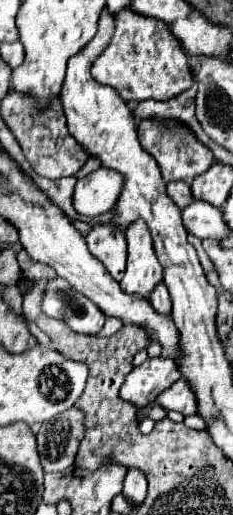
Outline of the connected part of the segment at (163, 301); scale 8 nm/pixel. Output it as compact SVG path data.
M159 284L155 288L155 292L151 294L151 306L157 314L171 314L171 298L169 298L169 292L165 288L165 284Z

